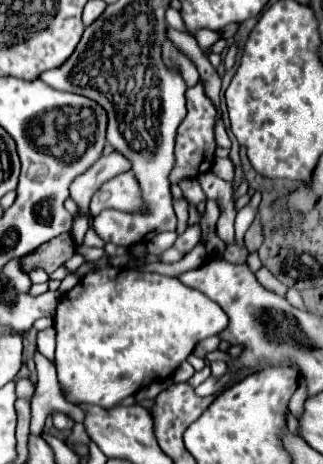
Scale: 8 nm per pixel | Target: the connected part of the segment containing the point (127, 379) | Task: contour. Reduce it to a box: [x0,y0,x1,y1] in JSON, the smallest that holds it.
[54,268,228,408]

